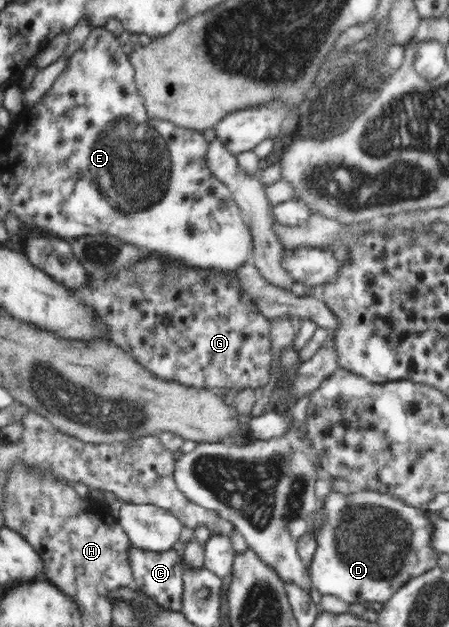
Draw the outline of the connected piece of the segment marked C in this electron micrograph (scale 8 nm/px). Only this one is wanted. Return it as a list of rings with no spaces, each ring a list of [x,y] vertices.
[[[129,545],[126,556],[141,592],[148,593],[157,604],[182,610],[184,561],[175,549],[157,552]]]

